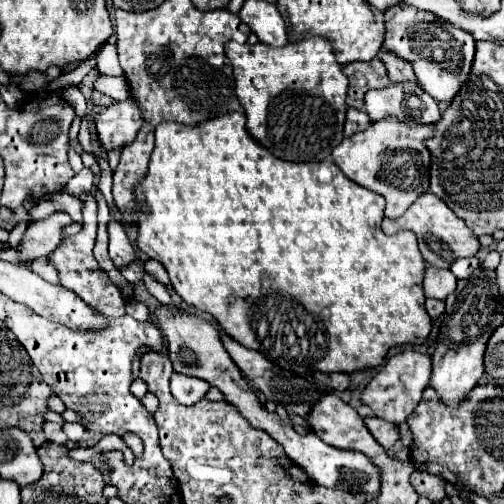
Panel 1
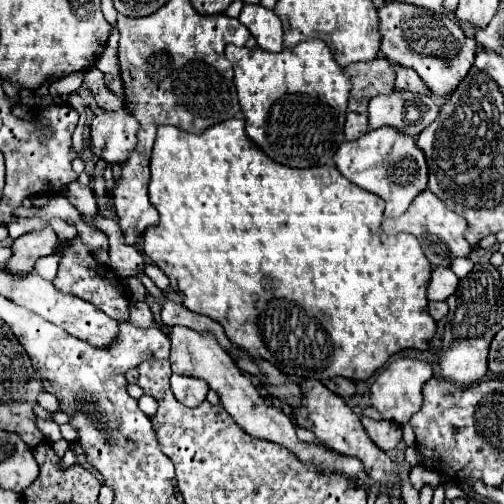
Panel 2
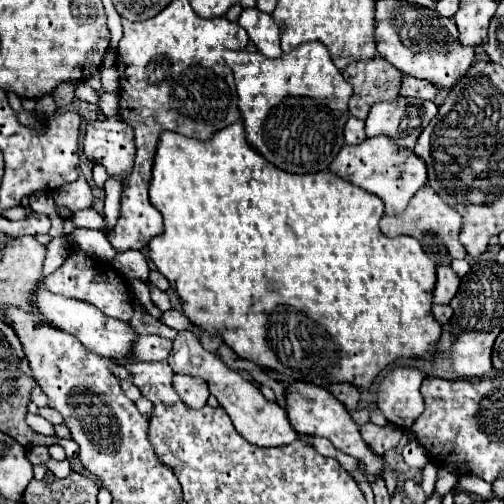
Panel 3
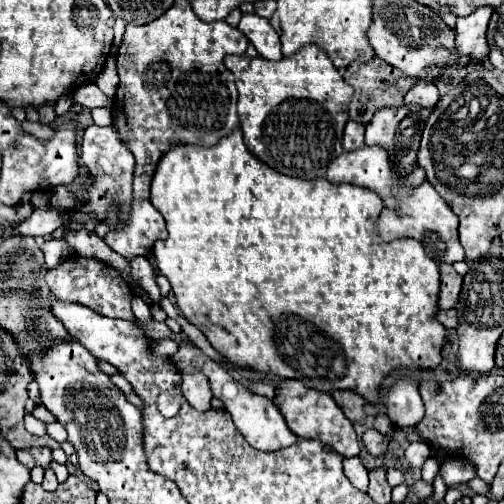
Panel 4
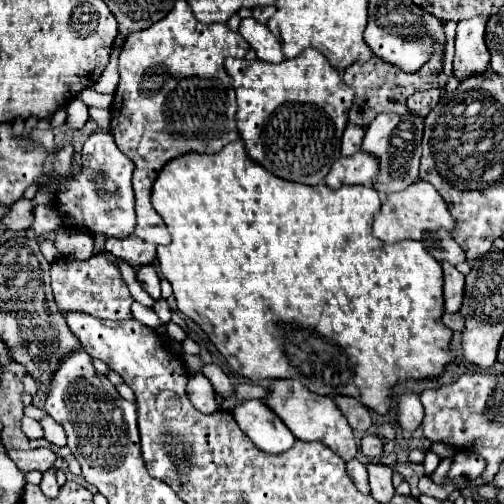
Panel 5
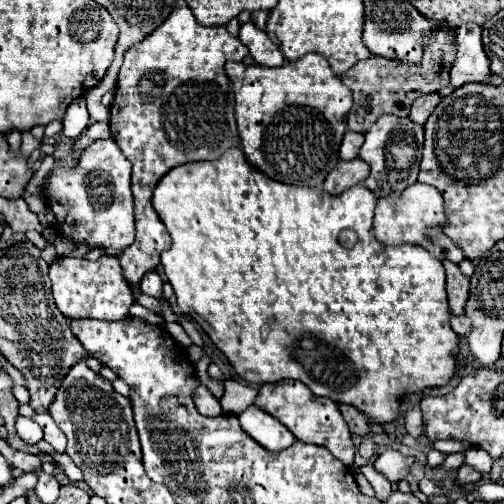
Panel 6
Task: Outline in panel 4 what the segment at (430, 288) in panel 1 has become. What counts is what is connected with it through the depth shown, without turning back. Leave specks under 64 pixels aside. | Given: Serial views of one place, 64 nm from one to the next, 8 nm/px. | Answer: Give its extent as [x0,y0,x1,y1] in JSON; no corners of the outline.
[438,264,462,308]

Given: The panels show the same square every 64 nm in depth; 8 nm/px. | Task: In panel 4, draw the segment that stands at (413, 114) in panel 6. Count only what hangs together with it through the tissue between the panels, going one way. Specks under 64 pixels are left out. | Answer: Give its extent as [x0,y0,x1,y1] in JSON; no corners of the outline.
[404,80,440,106]

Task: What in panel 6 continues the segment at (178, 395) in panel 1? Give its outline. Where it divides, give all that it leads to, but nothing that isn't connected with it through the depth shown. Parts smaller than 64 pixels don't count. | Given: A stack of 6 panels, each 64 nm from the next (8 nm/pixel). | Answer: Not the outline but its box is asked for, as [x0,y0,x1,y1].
[192,382,222,416]

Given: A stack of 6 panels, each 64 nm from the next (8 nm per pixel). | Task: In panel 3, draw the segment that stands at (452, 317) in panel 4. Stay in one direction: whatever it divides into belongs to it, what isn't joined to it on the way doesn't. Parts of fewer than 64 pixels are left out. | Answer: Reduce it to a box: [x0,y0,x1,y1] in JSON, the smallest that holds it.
[432,304,452,324]

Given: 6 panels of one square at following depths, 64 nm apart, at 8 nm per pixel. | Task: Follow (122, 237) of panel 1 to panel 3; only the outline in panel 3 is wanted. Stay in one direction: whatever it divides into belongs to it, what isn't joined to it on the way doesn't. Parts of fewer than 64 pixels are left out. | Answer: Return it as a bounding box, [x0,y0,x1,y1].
[76,210,148,280]

